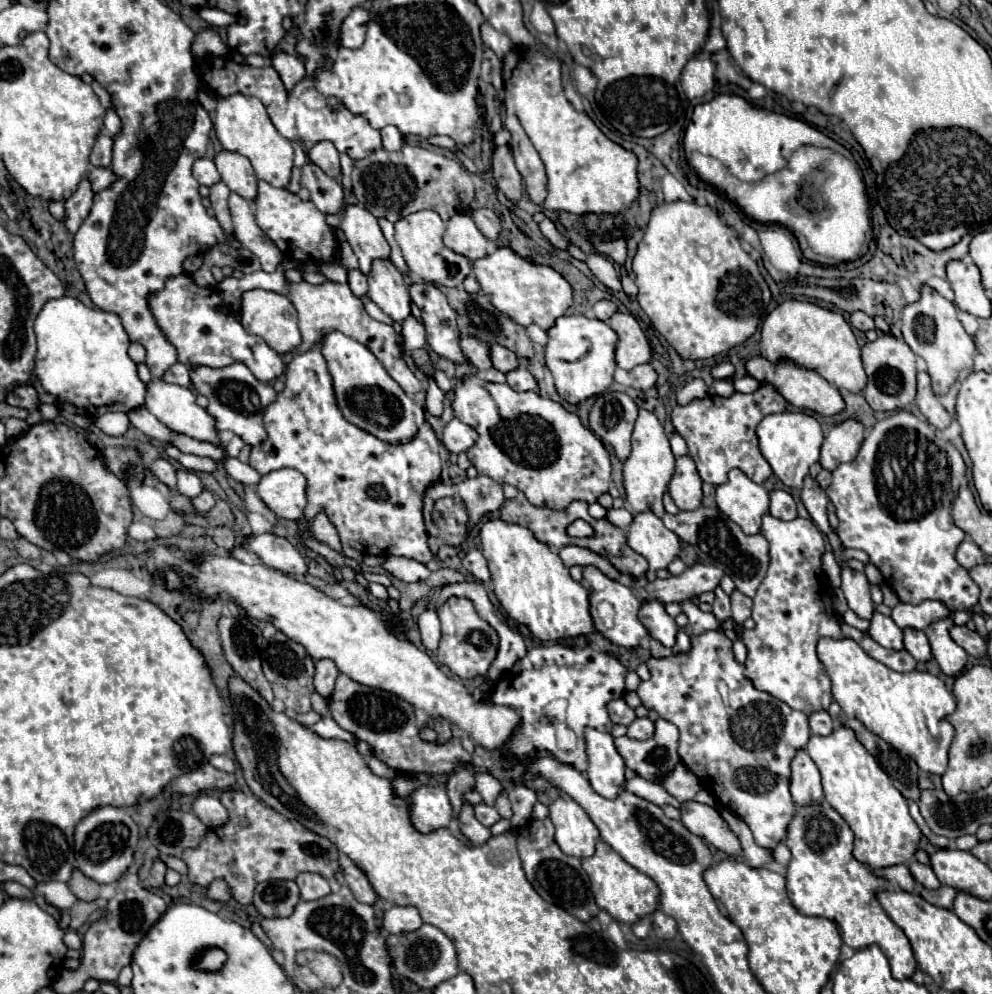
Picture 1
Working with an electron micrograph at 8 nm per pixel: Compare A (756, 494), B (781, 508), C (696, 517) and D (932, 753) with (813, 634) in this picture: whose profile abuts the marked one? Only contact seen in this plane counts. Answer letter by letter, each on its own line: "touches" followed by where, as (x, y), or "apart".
A: touches (761, 521)
B: touches (781, 518)
C: touches (768, 561)
D: touches (823, 664)

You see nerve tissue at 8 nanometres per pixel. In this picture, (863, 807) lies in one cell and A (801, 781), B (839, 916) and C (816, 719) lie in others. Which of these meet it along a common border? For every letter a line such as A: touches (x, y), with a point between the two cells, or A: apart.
A: touches (817, 770)
B: touches (851, 832)
C: touches (822, 734)

